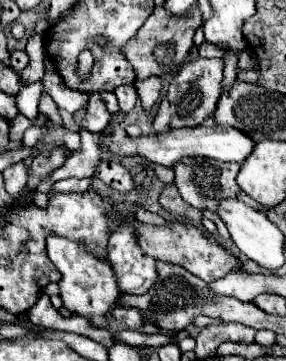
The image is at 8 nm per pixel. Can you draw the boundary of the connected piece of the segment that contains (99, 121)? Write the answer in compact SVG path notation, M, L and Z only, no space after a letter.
M92 93L90 103L88 103L88 117L84 119L82 127L92 131L92 133L100 133L100 131L104 131L108 127L110 119L112 119L112 115L108 113L106 103L100 97L100 93Z

